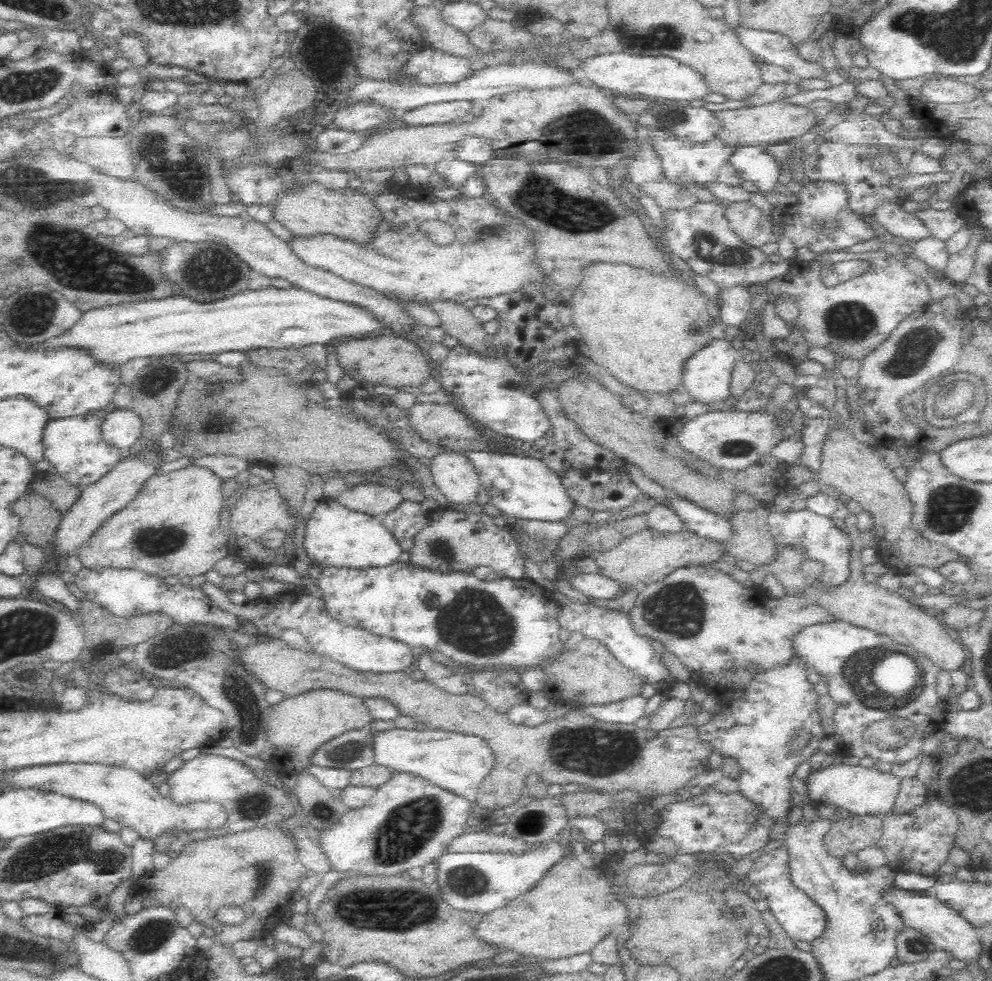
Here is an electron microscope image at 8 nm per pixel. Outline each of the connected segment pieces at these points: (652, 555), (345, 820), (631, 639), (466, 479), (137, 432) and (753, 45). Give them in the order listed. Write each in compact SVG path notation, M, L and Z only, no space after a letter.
M646 528L625 538L613 550L594 554L593 559L604 576L617 578L625 584L634 582L633 586L636 586L637 584L658 583L678 568L716 564L722 560L724 554L726 554L725 545L720 540L702 538L686 530L658 534Z
M394 771L387 778L387 781L384 782L384 784L378 785L375 788L374 794L371 796L371 800L365 806L346 812L346 814L342 816L341 820L338 821L338 824L335 824L334 828L326 830L324 834L319 834L320 844L322 844L321 848L324 854L326 854L328 860L330 860L330 863L334 863L334 865L336 865L336 870L338 871L349 871L350 873L360 874L364 877L375 875L391 875L397 872L408 871L415 866L424 867L429 862L436 862L436 860L443 855L441 850L444 848L444 845L447 845L448 841L451 841L455 836L462 834L467 829L466 820L469 817L470 812L471 802L468 801L466 797L448 788L432 784L429 780L416 775L416 773Z
M558 603L558 607L556 622L561 629L567 629L568 632L580 632L586 637L602 640L602 643L612 650L612 654L615 658L618 658L619 662L622 662L624 666L628 666L630 670L642 672L646 676L648 684L659 688L658 678L662 678L662 676L658 676L658 672L660 672L658 664L660 664L661 657L656 654L656 650L652 645L644 640L646 637L634 630L634 624L628 616L624 616L622 612L612 612L610 609L591 604Z
M440 449L430 457L427 465L436 486L448 502L470 504L474 502L481 482L474 461L464 451Z
M116 407L101 419L101 437L122 450L136 446L142 439L141 418L133 410Z
M743 27L735 28L742 43L763 60L790 72L796 80L812 80L826 78L826 68L821 62L805 60L800 57L799 46L794 46L790 38L784 34L767 30L750 30Z

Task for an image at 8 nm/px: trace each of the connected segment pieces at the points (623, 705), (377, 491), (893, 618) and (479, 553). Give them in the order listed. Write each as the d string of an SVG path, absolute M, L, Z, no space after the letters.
M636 693L610 704L590 705L584 711L600 720L634 724L644 716L644 708L646 708L647 702L648 698Z
M368 482L347 487L336 499L346 508L377 518L391 512L405 501L398 489Z
M853 552L851 565L851 580L834 595L820 593L816 586L812 585L806 598L815 600L814 603L826 607L838 615L839 619L874 629L878 633L896 639L900 644L907 644L919 650L939 671L944 670L948 674L964 671L966 660L971 657L971 653L957 639L956 634L942 622L939 614L920 608L915 603L902 599L899 594L876 586L875 583L866 582L862 575L864 567L861 564L860 552Z
M436 508L427 514L428 524L414 536L411 561L419 566L436 569L462 569L470 571L480 566L490 566L499 575L508 579L528 579L525 559L516 540L505 528L496 526L488 511L480 514L465 514Z

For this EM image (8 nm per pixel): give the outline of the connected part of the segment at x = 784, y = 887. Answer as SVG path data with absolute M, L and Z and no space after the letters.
M777 844L769 845L767 848L760 851L760 855L756 860L753 860L753 867L748 873L747 882L757 887L761 894L761 898L768 902L772 914L776 917L781 926L786 930L788 938L796 941L803 940L809 943L818 940L824 936L826 928L828 928L828 913L822 905L818 905L816 899L808 896L804 889L794 885L790 876L789 854L784 844L777 847Z

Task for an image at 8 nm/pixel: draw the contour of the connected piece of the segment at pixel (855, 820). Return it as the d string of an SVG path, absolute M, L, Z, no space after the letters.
M837 815L825 836L827 852L843 858L867 846L875 846L881 837L881 822L879 816Z

